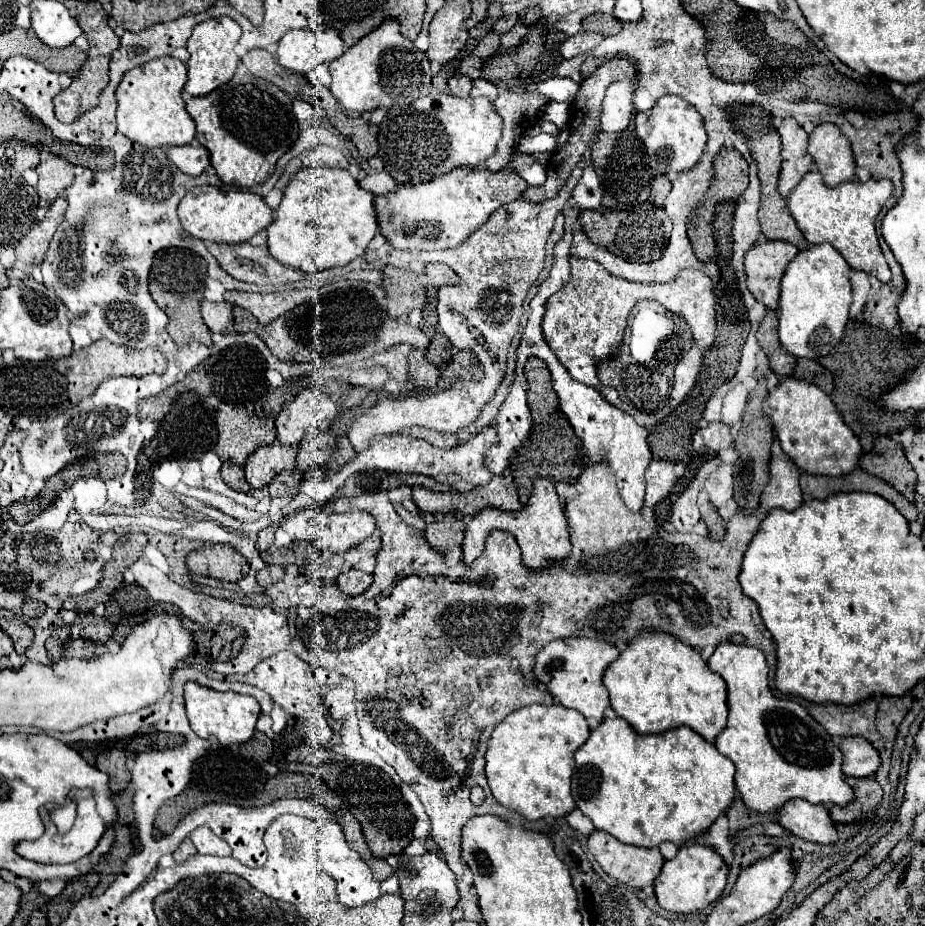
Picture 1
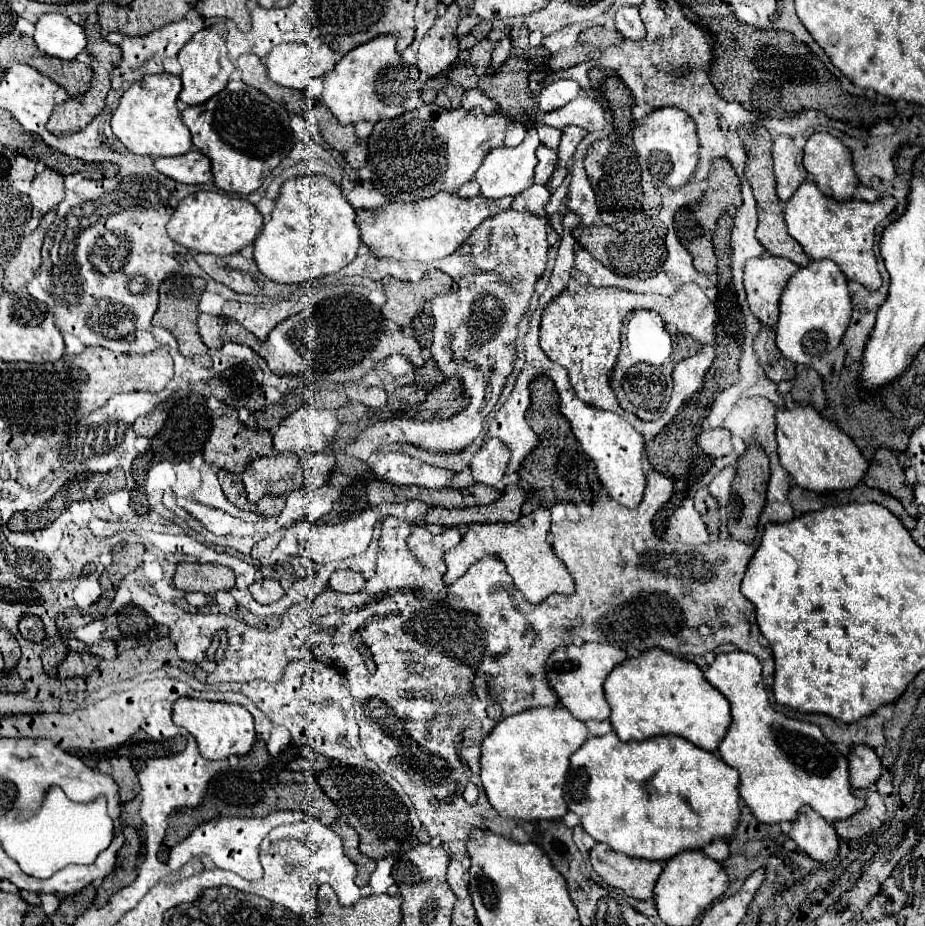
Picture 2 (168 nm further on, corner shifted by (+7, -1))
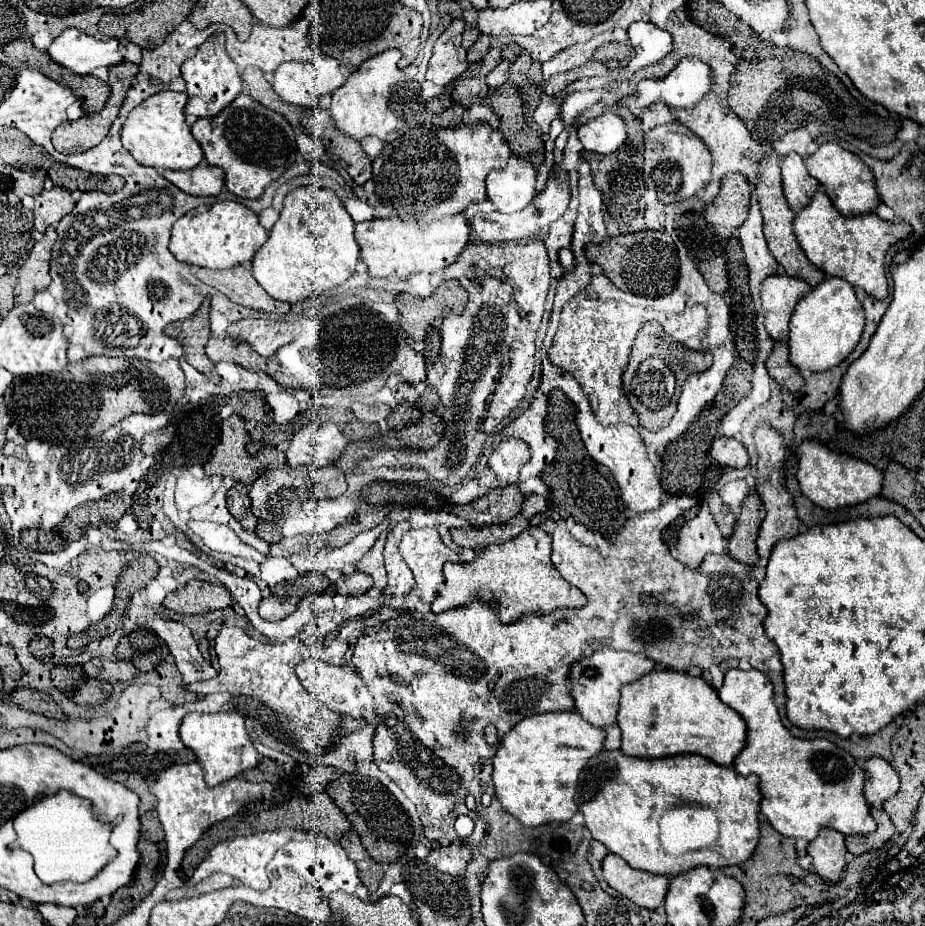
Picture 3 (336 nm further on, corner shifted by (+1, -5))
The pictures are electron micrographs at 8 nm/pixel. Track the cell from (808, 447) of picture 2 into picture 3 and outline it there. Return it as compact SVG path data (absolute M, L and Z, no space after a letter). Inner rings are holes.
M805 440L803 446L797 450L797 456L799 456L797 482L801 486L801 492L819 508L837 510L845 506L855 506L881 492L883 472L879 472L875 466L863 460L831 452L829 448L825 448L815 440Z

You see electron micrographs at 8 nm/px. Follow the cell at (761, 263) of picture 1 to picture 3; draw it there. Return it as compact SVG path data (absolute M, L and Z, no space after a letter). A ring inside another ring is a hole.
M771 276L761 284L761 302L765 314L765 328L777 342L789 340L789 318L801 300L809 294L811 286L805 280L791 276Z

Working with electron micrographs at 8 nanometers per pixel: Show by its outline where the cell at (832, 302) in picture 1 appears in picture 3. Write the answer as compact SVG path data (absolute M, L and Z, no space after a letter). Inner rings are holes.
M827 276L817 288L813 288L813 292L799 300L799 306L791 316L789 358L799 370L825 372L841 364L853 352L863 334L863 326L865 314L853 286L841 278Z

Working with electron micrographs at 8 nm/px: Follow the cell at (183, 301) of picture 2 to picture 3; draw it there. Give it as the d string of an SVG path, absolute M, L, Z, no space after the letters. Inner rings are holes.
M209 300L203 302L201 310L203 312L195 312L189 320L169 324L165 328L165 332L167 332L167 336L179 340L179 344L183 346L183 352L187 356L187 362L195 370L199 370L209 380L219 384L219 374L215 370L215 364L205 354L205 346L207 346L207 340L211 336L211 328L209 328Z

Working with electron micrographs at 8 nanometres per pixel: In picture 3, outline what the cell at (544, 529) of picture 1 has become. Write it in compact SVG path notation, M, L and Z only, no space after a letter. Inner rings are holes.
M529 526L517 538L505 544L493 544L481 552L471 564L445 564L445 592L433 600L431 610L441 614L445 610L461 608L469 600L495 602L499 610L499 620L509 624L519 618L519 614L531 612L553 612L557 608L581 608L585 606L585 594L571 586L549 560L551 556L551 536L537 526Z

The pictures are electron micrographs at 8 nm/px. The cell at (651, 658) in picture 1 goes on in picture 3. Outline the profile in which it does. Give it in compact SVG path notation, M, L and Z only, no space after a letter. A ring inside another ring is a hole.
M653 670L647 676L639 678L621 688L621 708L617 726L623 732L621 752L635 758L667 758L677 754L701 754L719 766L731 766L737 754L745 748L747 742L747 724L745 720L729 706L725 706L717 692L703 680L681 672L671 670Z

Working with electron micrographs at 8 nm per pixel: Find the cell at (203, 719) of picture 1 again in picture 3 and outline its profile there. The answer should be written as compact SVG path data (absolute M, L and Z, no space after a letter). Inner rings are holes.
M191 712L181 722L181 740L189 748L199 766L203 768L205 784L217 786L225 780L239 776L247 768L259 764L259 754L245 730L245 718L237 712L217 712L217 714L199 714Z

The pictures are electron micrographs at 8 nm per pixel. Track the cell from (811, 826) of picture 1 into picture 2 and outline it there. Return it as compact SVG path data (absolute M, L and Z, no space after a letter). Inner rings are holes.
M809 806L799 810L799 818L791 822L789 838L797 842L797 848L817 862L829 862L837 856L839 836L831 824L827 824Z

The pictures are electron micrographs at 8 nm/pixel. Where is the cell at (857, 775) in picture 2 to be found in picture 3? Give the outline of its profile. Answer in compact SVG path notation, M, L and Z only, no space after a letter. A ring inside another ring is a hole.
M869 758L865 762L865 798L877 806L889 800L899 790L899 774L883 758Z

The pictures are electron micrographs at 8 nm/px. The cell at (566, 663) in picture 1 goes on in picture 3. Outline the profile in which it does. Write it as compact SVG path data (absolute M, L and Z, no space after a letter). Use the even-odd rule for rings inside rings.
M611 648L597 650L591 656L581 658L571 670L569 678L573 682L571 696L575 698L575 708L583 716L585 722L605 728L617 724L617 712L619 712L619 690L629 684L639 680L641 676L649 674L655 668L655 662L647 658L645 654L633 654L633 652L617 652Z

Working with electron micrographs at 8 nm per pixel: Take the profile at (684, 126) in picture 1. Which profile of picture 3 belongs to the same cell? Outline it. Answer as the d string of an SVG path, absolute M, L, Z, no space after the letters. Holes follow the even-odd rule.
M679 122L655 126L645 134L645 184L657 192L663 204L681 202L691 198L711 180L711 152L687 126Z

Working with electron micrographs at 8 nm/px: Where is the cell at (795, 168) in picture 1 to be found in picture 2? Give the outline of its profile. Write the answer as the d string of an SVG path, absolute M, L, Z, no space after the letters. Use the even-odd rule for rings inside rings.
M777 136L773 140L773 168L777 178L777 196L783 202L795 194L795 190L807 176L801 156L803 152L795 146L793 138Z

